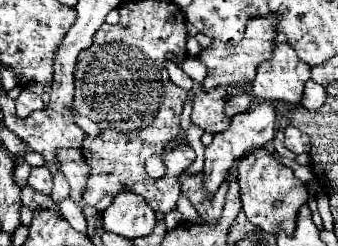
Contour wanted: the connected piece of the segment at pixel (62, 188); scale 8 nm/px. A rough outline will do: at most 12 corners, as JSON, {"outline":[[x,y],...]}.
{"outline":[[60,172],[54,174],[50,198],[60,202],[68,198],[70,184]]}

